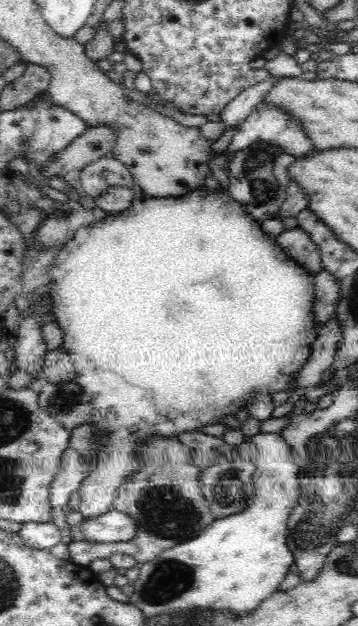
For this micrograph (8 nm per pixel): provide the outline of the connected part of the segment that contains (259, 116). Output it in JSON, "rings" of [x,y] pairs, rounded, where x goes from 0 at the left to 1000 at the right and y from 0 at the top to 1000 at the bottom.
{"rings":[[[746,166],[743,169],[718,168],[718,171],[696,181],[690,190],[665,200],[665,208],[637,230],[637,240],[628,246],[640,252],[651,251],[662,241],[673,241],[676,238],[707,232],[712,225],[760,228],[796,244],[830,251],[852,249],[863,241],[880,238],[877,228],[860,222],[858,214],[849,212],[832,190],[827,190],[821,184],[793,181],[788,174],[777,174],[777,171],[760,166]]]}

